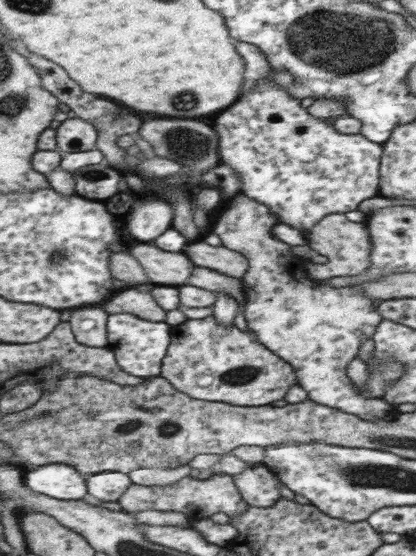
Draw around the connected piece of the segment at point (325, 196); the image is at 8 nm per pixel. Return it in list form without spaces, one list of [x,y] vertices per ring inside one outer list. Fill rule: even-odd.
[[[233,42],[236,45],[237,52],[241,54],[245,60],[246,69],[257,71],[260,74],[260,78],[254,80],[255,86],[249,93],[241,93],[241,96],[238,97],[238,101],[234,102],[224,113],[220,113],[218,117],[214,117],[213,124],[210,125],[210,127],[213,127],[219,138],[218,157],[220,157],[220,164],[230,165],[237,174],[242,176],[242,181],[245,183],[245,185],[243,185],[243,194],[248,197],[254,197],[254,201],[262,201],[264,205],[268,205],[273,215],[277,215],[280,223],[296,228],[296,230],[300,229],[302,234],[310,233],[310,230],[314,229],[314,226],[318,225],[324,217],[330,216],[331,213],[345,214],[350,211],[358,210],[358,205],[360,205],[364,199],[378,196],[381,177],[380,159],[382,158],[382,153],[384,153],[384,145],[370,141],[361,134],[338,134],[338,131],[332,129],[330,125],[326,125],[324,120],[314,117],[307,109],[304,109],[304,107],[301,106],[302,101],[292,97],[284,88],[280,88],[279,85],[275,85],[275,83],[271,81],[271,77],[269,77],[269,71],[271,70],[269,69],[269,60],[265,56],[264,51],[257,45],[248,42]]]

